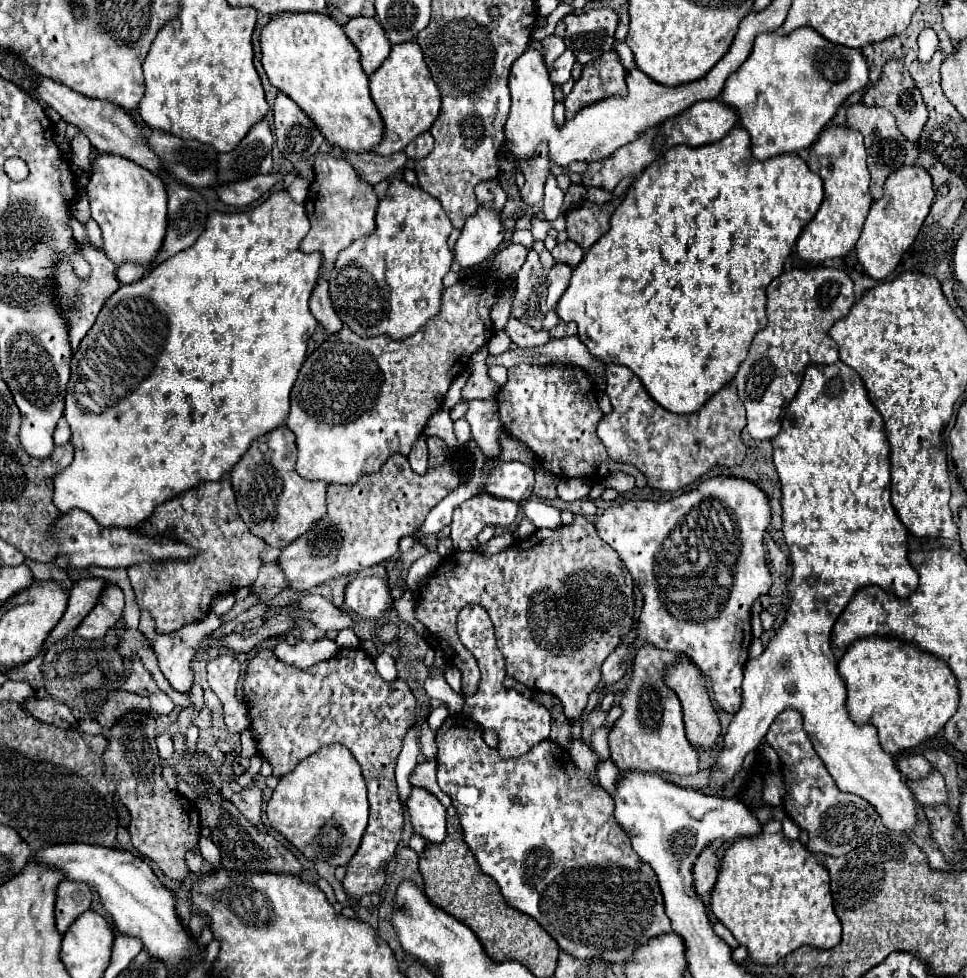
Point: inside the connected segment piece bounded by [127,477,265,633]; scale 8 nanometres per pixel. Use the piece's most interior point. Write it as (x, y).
(175, 593)

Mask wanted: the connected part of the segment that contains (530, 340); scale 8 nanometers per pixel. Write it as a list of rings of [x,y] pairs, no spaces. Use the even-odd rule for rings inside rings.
[[[509,319],[507,327],[505,327],[507,335],[511,337],[513,343],[517,343],[519,347],[537,347],[537,345],[545,345],[549,341],[549,333],[547,331],[535,331],[533,327],[523,325],[519,319]]]

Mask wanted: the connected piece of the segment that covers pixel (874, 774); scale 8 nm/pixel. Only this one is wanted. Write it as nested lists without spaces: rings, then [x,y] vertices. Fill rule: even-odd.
[[[837,361],[833,365],[809,365],[807,371],[805,371],[805,377],[803,377],[803,383],[795,395],[795,399],[789,403],[787,411],[785,411],[785,417],[783,417],[783,425],[781,425],[781,431],[777,437],[771,439],[773,443],[773,463],[777,467],[777,473],[779,473],[779,481],[781,481],[781,507],[783,507],[783,535],[785,535],[785,543],[789,545],[789,551],[791,551],[791,565],[793,565],[793,579],[789,583],[789,593],[793,595],[793,601],[789,605],[789,611],[787,611],[787,619],[783,623],[783,627],[775,633],[775,637],[769,641],[767,649],[763,651],[761,657],[757,659],[749,659],[747,661],[747,667],[745,667],[745,679],[743,679],[743,707],[739,713],[733,715],[731,719],[731,725],[729,725],[729,731],[725,733],[723,737],[723,745],[721,745],[721,751],[715,759],[715,765],[709,769],[711,771],[711,777],[709,777],[709,787],[707,787],[707,795],[721,795],[721,791],[725,789],[727,783],[733,781],[733,777],[741,771],[741,765],[743,765],[743,759],[747,753],[751,751],[757,751],[761,739],[765,737],[769,725],[773,723],[773,719],[785,709],[785,707],[795,707],[801,711],[803,715],[803,723],[805,723],[805,731],[811,739],[811,743],[815,745],[815,751],[817,755],[821,757],[825,769],[833,775],[833,781],[835,785],[845,791],[845,793],[855,793],[859,797],[863,797],[865,801],[869,801],[875,811],[879,813],[879,817],[883,819],[883,825],[891,831],[907,831],[911,827],[917,825],[917,803],[907,787],[907,783],[903,781],[903,775],[899,773],[899,769],[895,767],[893,759],[889,753],[885,753],[877,741],[877,731],[875,727],[871,725],[855,725],[851,719],[849,719],[849,713],[847,713],[847,707],[845,707],[845,701],[847,701],[847,689],[845,689],[845,681],[841,679],[839,671],[837,671],[837,661],[835,661],[835,655],[831,651],[831,643],[829,643],[829,637],[831,637],[831,629],[833,629],[833,623],[835,619],[841,615],[841,611],[845,609],[845,605],[849,603],[849,599],[853,597],[853,593],[861,587],[867,587],[867,585],[877,585],[877,587],[883,587],[883,591],[887,593],[893,593],[897,597],[909,597],[915,589],[917,589],[917,571],[909,565],[907,561],[907,529],[903,527],[903,523],[899,521],[893,505],[891,505],[891,461],[889,461],[889,443],[887,443],[887,437],[885,437],[885,431],[883,431],[883,421],[881,421],[881,415],[879,411],[875,411],[875,407],[871,405],[869,397],[867,397],[867,391],[863,387],[863,381],[861,377],[849,367],[845,365],[843,361]],[[809,577],[817,577],[821,579],[821,585],[807,585],[807,579]]]

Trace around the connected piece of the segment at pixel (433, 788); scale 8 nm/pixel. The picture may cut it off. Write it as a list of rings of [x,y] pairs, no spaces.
[[[423,761],[417,763],[417,767],[413,769],[413,773],[409,775],[409,783],[413,787],[423,787],[427,791],[431,791],[435,797],[439,797],[439,801],[443,803],[443,807],[451,805],[451,799],[439,789],[437,779],[435,779],[435,771],[437,771],[437,763],[435,761]]]

